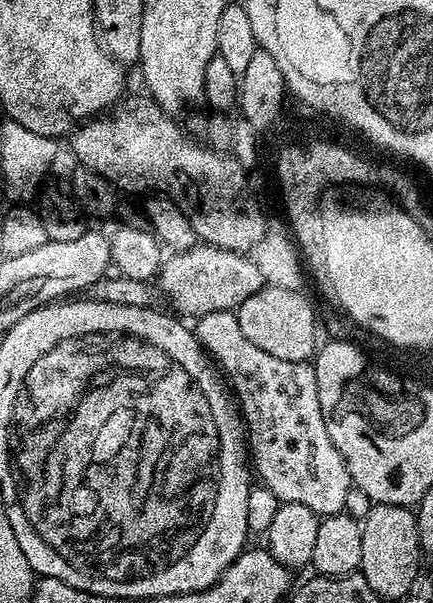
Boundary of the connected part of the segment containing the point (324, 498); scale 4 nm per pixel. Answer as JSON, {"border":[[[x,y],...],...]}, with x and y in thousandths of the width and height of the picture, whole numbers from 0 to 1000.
{"border":[[[527,512],[490,516],[455,527],[453,539],[460,572],[536,633],[536,652],[568,706],[573,751],[582,760],[582,778],[594,796],[626,811],[644,833],[702,834],[702,841],[721,841],[721,847],[744,857],[792,849],[804,814],[813,808],[808,783],[785,748],[776,748],[767,728],[758,728],[758,708],[748,708],[748,688],[739,682],[739,655],[730,648],[730,615],[723,604],[714,597],[647,595],[619,587],[607,577],[591,575],[554,546],[547,517]]]}

